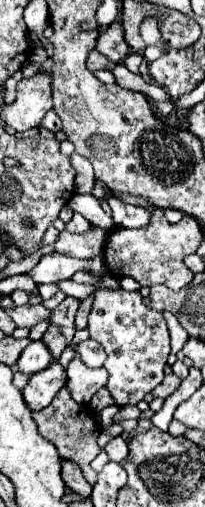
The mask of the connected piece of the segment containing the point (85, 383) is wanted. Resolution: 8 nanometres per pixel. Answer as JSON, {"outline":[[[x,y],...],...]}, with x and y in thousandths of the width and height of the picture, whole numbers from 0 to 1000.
{"outline":[[[371,702],[332,722],[332,753],[322,769],[361,781],[380,797],[439,797],[439,785],[517,757],[527,734],[507,726],[420,726],[400,710]]]}

